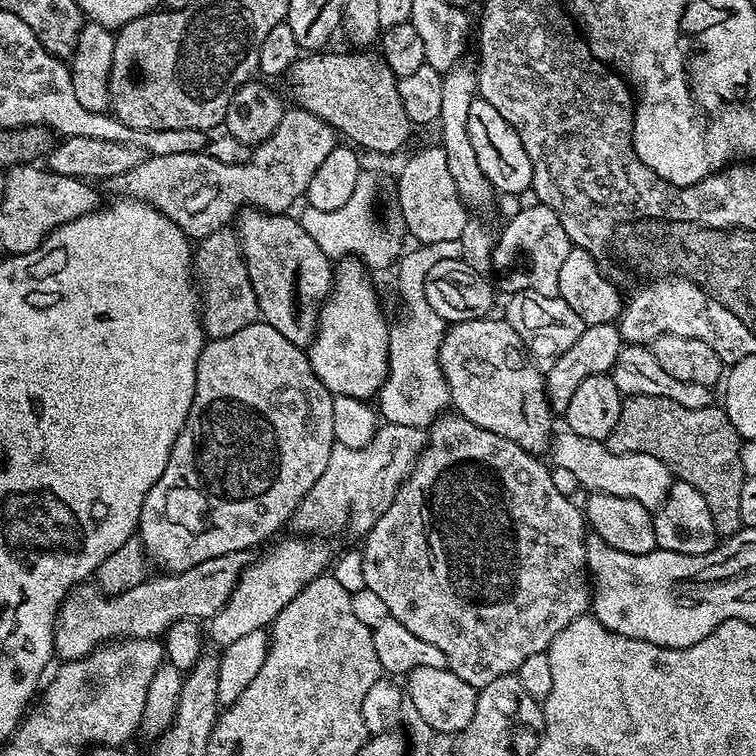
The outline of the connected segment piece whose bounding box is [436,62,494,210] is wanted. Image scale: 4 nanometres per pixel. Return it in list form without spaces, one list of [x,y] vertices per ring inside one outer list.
[[[458,63],[450,71],[443,73],[441,109],[436,124],[438,129],[440,128],[438,144],[446,154],[446,163],[449,164],[449,171],[453,175],[459,197],[469,209],[476,210],[489,204],[492,196],[494,198],[494,189],[492,183],[482,173],[482,168],[478,166],[478,156],[474,151],[473,142],[470,141],[468,130],[470,106],[477,99],[479,88],[477,71],[467,64]]]

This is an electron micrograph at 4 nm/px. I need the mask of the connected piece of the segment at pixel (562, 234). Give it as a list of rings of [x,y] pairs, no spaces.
[[[532,202],[529,208],[528,205],[521,207],[520,212],[504,225],[495,237],[492,250],[492,271],[499,291],[504,294],[533,292],[546,298],[559,296],[558,273],[573,247],[566,230],[562,230],[562,222],[558,222],[558,214],[544,204]]]

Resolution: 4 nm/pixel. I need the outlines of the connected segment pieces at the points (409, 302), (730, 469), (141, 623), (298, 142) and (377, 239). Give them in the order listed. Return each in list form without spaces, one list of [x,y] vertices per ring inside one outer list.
[[[451,240],[421,244],[413,249],[401,258],[398,266],[398,292],[404,304],[404,318],[390,328],[389,370],[378,393],[378,412],[389,424],[424,428],[430,426],[450,402],[449,386],[440,364],[442,338],[448,324],[426,302],[425,280],[431,267],[461,259],[461,244],[459,240]]]
[[[629,396],[620,405],[618,422],[614,422],[614,430],[610,430],[606,443],[614,454],[650,454],[661,460],[672,471],[676,480],[690,482],[690,486],[694,486],[694,490],[702,494],[703,504],[710,506],[717,537],[727,538],[739,532],[742,527],[740,507],[746,477],[742,462],[738,459],[740,440],[720,440],[720,424],[710,413],[708,408],[678,406],[678,402],[665,396]]]
[[[231,552],[222,554],[218,558],[210,558],[206,562],[198,562],[198,566],[190,566],[190,570],[182,570],[171,574],[156,574],[153,578],[145,578],[138,586],[126,590],[117,596],[107,596],[101,592],[92,582],[81,582],[68,593],[68,596],[60,604],[56,611],[56,624],[52,627],[54,642],[52,647],[55,655],[61,661],[77,660],[83,656],[90,655],[95,648],[101,648],[104,644],[111,644],[113,640],[127,638],[130,640],[148,640],[160,638],[165,635],[168,628],[176,620],[188,619],[199,622],[211,620],[222,606],[230,598],[230,594],[236,588],[236,583],[240,581],[240,575],[250,563],[248,552]]]
[[[292,106],[282,114],[282,122],[278,122],[278,130],[274,130],[274,134],[270,134],[270,138],[266,138],[261,144],[255,145],[255,147],[247,153],[247,156],[241,165],[226,165],[221,162],[220,157],[210,156],[207,151],[187,152],[186,154],[162,154],[161,156],[148,154],[145,155],[144,159],[140,160],[132,170],[127,170],[125,173],[109,178],[106,182],[106,188],[109,188],[112,192],[116,192],[112,194],[115,194],[117,197],[130,200],[142,200],[144,203],[149,204],[151,208],[157,208],[163,216],[170,218],[170,222],[177,224],[181,230],[183,230],[185,236],[191,238],[193,241],[199,242],[207,238],[210,234],[214,234],[218,230],[229,227],[241,212],[249,208],[260,208],[263,212],[287,213],[289,209],[291,209],[288,207],[290,207],[299,196],[301,199],[301,197],[307,193],[308,187],[310,186],[310,178],[314,178],[318,166],[322,166],[322,161],[329,156],[330,150],[334,150],[337,146],[338,134],[326,123],[326,121],[322,118],[318,118],[314,114],[310,114],[306,110]]]
[[[361,170],[358,183],[354,185],[354,194],[350,194],[346,206],[338,206],[338,210],[333,212],[305,207],[304,213],[298,216],[302,230],[306,230],[306,234],[310,234],[310,238],[314,238],[314,242],[318,242],[318,246],[322,246],[330,258],[359,258],[372,270],[390,267],[400,256],[401,229],[383,228],[376,221],[376,191],[379,188],[379,178],[368,170]]]

